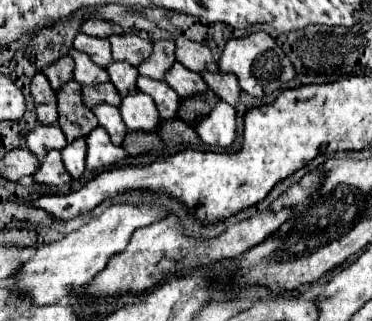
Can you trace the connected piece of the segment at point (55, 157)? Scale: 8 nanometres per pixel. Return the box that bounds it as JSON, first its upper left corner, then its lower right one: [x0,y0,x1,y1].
[33,151,71,187]

